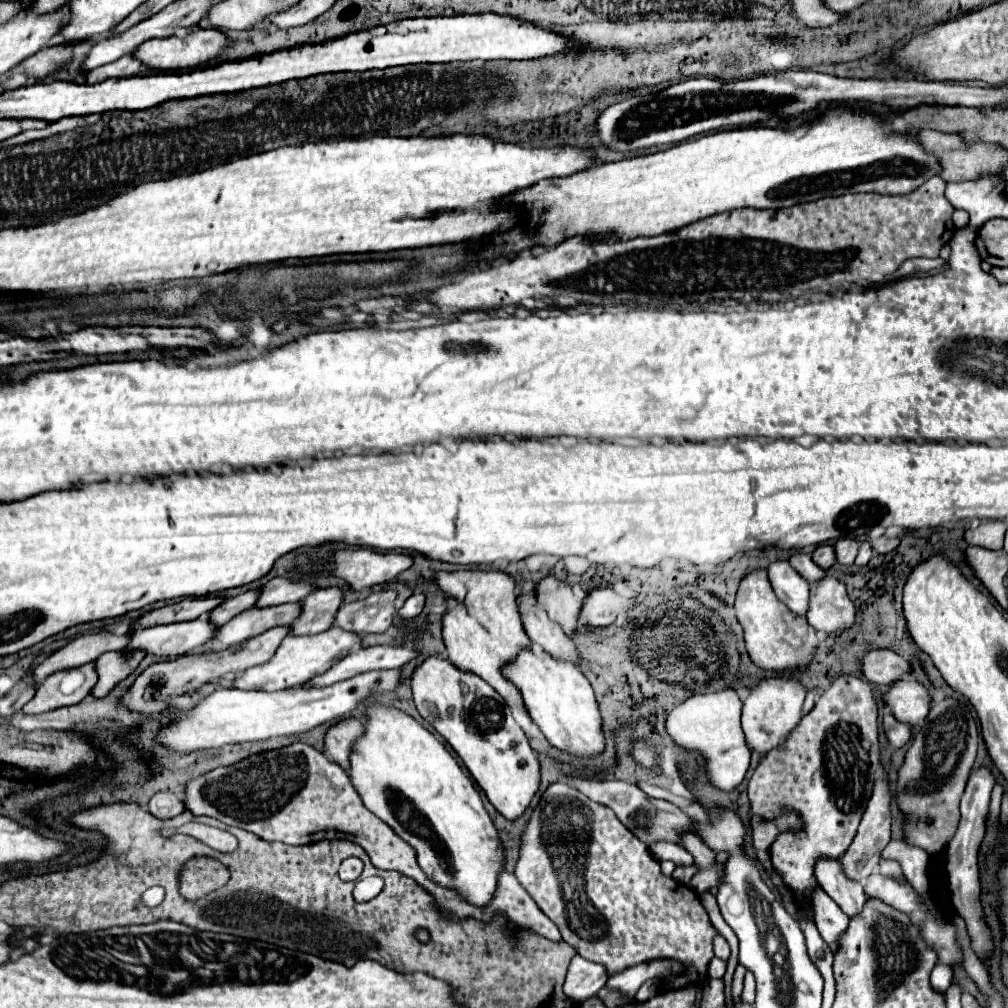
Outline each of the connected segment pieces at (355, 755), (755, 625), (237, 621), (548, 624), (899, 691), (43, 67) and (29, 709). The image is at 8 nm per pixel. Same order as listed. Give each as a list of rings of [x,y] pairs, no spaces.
[[[374,703],[368,707],[366,717],[364,733],[352,747],[348,769],[350,781],[364,805],[416,849],[418,863],[424,871],[428,871],[430,879],[436,879],[444,887],[456,887],[456,891],[460,891],[468,903],[480,907],[486,905],[488,899],[492,899],[492,891],[496,887],[496,871],[504,867],[504,851],[498,831],[492,825],[492,819],[488,817],[472,779],[462,771],[444,743],[408,713],[396,707]]]
[[[754,569],[740,581],[734,607],[736,607],[736,617],[744,627],[744,641],[748,655],[758,667],[772,671],[786,671],[792,667],[808,665],[812,661],[818,645],[816,631],[808,625],[804,617],[794,615],[774,595],[766,569]]]
[[[284,603],[276,607],[266,607],[266,609],[252,607],[232,617],[228,623],[220,625],[214,633],[214,639],[224,647],[234,647],[276,625],[288,627],[288,623],[296,619],[296,611],[300,611],[300,603],[290,603],[290,605]]]
[[[530,581],[522,583],[522,591],[518,597],[518,611],[524,623],[524,631],[530,637],[534,645],[540,645],[550,655],[572,659],[572,663],[578,665],[580,657],[576,647],[572,647],[572,639],[568,639],[562,631],[562,627],[548,619],[546,611],[538,607],[534,585]]]
[[[902,679],[900,683],[892,683],[890,691],[886,691],[884,701],[892,707],[896,719],[920,727],[930,711],[930,695],[928,689],[916,679]]]
[[[48,47],[48,49],[40,49],[36,55],[32,55],[30,59],[24,61],[22,67],[12,69],[12,75],[16,73],[26,73],[28,77],[34,79],[46,79],[48,75],[52,75],[62,63],[72,59],[72,49],[74,47]]]
[[[86,663],[84,667],[78,667],[78,671],[84,675],[84,683],[74,693],[66,695],[66,693],[60,691],[60,683],[62,683],[62,679],[68,671],[58,671],[56,675],[50,675],[38,687],[36,695],[24,705],[22,711],[32,715],[32,713],[46,713],[46,711],[54,711],[54,709],[60,709],[60,707],[70,707],[70,705],[80,703],[90,693],[90,689],[94,687],[96,671],[94,671],[94,663]]]

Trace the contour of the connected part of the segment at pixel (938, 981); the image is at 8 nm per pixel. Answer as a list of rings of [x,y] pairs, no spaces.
[[[936,965],[932,975],[930,975],[930,981],[932,981],[932,987],[936,991],[946,991],[950,987],[950,981],[952,981],[952,971],[948,965]]]

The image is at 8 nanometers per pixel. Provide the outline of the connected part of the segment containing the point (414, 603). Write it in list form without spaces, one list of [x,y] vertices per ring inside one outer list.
[[[414,593],[412,597],[408,597],[408,601],[404,603],[404,607],[398,611],[398,615],[402,619],[414,619],[422,613],[424,609],[424,595],[422,593]]]

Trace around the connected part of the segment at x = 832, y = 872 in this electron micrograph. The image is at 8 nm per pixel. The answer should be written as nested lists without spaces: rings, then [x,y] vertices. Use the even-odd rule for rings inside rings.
[[[818,857],[814,865],[814,877],[818,885],[840,905],[840,909],[852,917],[862,911],[862,905],[866,901],[864,887],[858,881],[852,881],[844,875],[840,859],[830,857]]]

